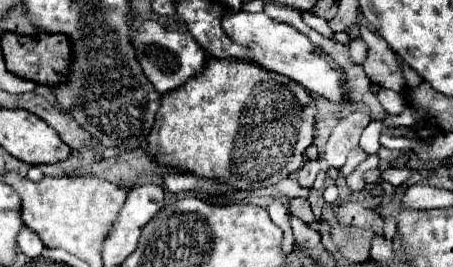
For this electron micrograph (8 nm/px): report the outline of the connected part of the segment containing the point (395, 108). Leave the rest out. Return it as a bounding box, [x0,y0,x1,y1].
[378,89,406,115]

